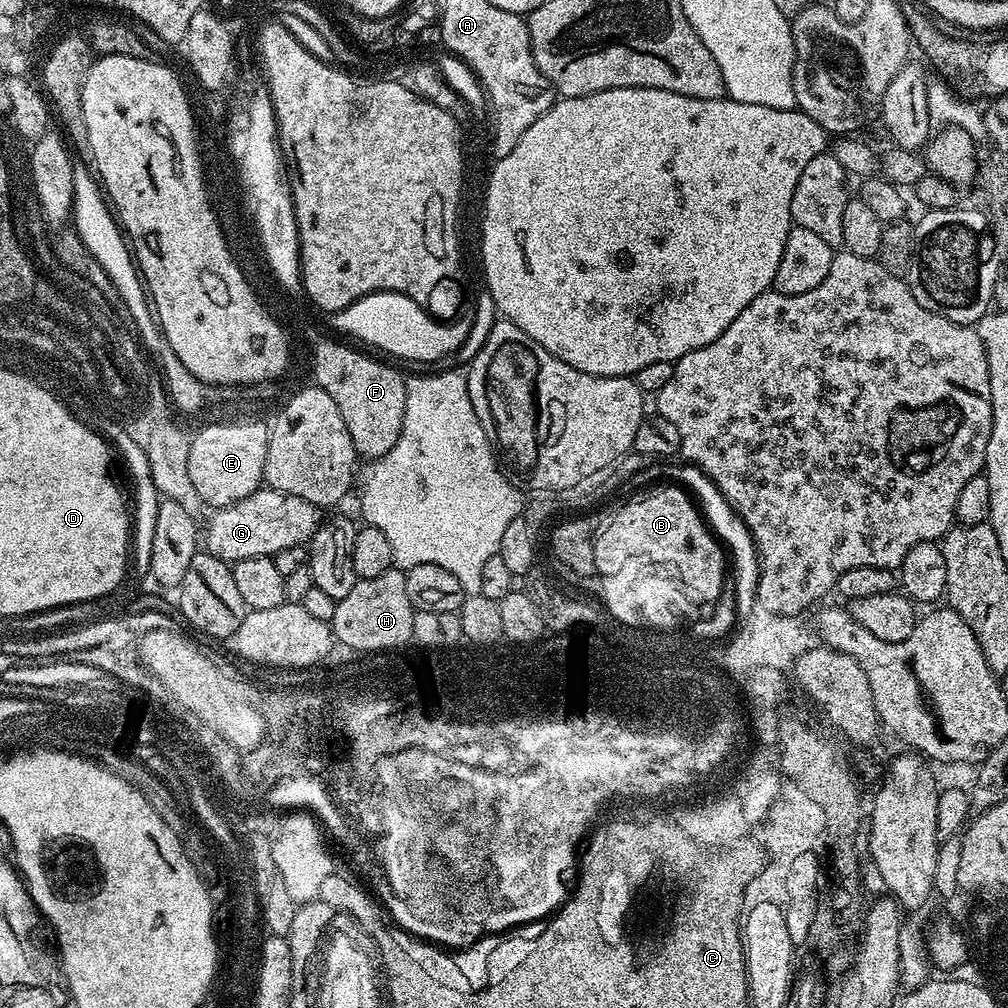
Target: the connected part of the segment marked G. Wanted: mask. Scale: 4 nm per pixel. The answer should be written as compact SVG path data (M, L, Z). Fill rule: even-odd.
M261 486L254 494L211 514L206 551L229 562L259 556L273 557L287 548L299 548L318 527L316 505L267 486Z

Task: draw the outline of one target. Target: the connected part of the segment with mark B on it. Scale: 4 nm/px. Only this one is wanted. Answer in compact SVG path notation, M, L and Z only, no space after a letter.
M675 487L660 488L641 500L622 505L613 514L612 521L608 520L596 533L594 566L603 572L616 572L616 564L628 556L628 536L632 536L632 552L648 552L648 556L656 556L656 560L664 560L664 564L677 564L685 584L696 588L715 605L724 588L725 549L710 531L693 497L683 487Z

